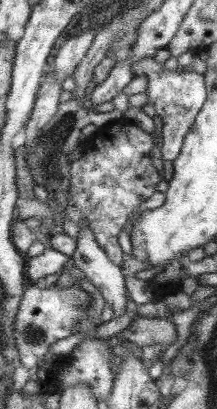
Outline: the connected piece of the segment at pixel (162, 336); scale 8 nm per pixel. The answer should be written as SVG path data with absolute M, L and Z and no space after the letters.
M144 317L134 318L134 321L121 333L112 337L110 346L112 348L120 345L122 340L130 340L138 347L152 346L161 344L162 350L176 342L178 335L176 334L175 325L166 318L154 318L152 320Z

